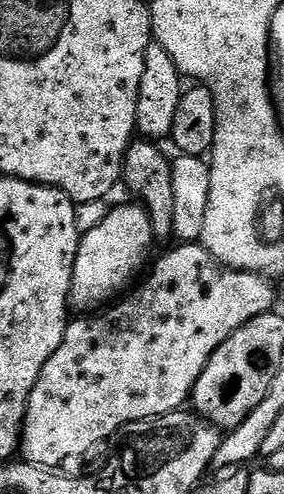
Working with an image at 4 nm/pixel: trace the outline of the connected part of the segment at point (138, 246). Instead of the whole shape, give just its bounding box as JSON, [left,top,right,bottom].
[71,205,155,312]

